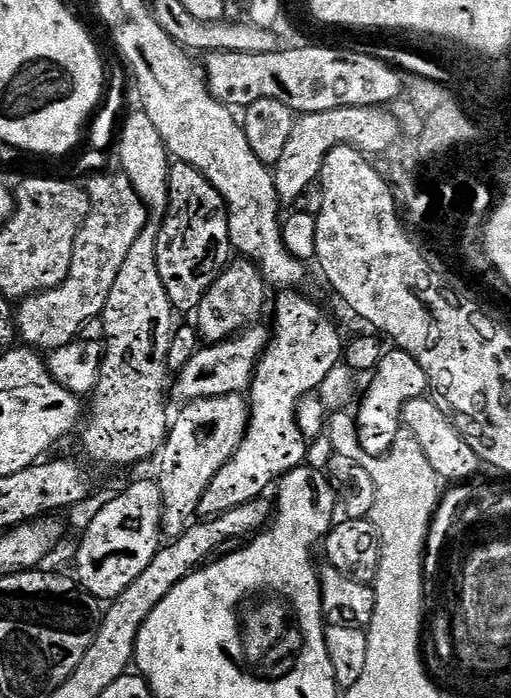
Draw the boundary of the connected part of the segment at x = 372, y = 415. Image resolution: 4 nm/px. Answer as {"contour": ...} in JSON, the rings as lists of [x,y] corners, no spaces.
{"contour":[[[399,350],[385,351],[376,371],[371,373],[368,389],[363,389],[355,409],[356,429],[360,445],[364,447],[365,453],[370,456],[385,456],[394,446],[402,432],[402,421],[404,419],[404,408],[411,400],[421,399],[424,391],[429,391],[430,385],[426,370],[410,358],[410,354]]]}

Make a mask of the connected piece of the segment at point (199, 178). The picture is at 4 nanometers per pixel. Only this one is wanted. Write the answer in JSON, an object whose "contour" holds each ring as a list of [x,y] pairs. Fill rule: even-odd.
{"contour":[[[179,162],[172,164],[172,173],[168,176],[168,215],[158,234],[158,274],[162,274],[162,286],[170,298],[177,313],[195,313],[202,298],[214,286],[216,279],[224,273],[233,259],[234,249],[230,242],[228,225],[228,207],[224,204],[222,194],[194,166]]]}

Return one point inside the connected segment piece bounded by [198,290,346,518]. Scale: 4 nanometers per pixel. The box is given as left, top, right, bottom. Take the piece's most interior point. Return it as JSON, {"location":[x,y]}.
{"location":[304,347]}

